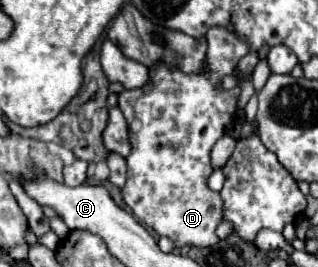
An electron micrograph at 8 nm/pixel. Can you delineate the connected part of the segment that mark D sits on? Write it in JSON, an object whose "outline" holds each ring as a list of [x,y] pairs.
{"outline":[[[212,28],[208,30],[208,52],[204,60],[202,74],[184,74],[180,70],[170,70],[164,62],[158,62],[150,70],[150,82],[136,90],[122,90],[118,94],[118,108],[122,110],[128,122],[130,136],[130,154],[128,180],[122,188],[124,202],[132,208],[134,216],[146,226],[154,228],[156,234],[168,236],[176,248],[182,246],[214,246],[220,238],[216,236],[218,224],[222,218],[222,198],[218,192],[208,188],[208,176],[214,172],[210,162],[210,150],[226,132],[226,126],[238,118],[238,96],[240,86],[232,90],[222,88],[222,78],[230,76],[236,68],[236,62],[248,54],[248,44],[232,38],[226,30]]]}

